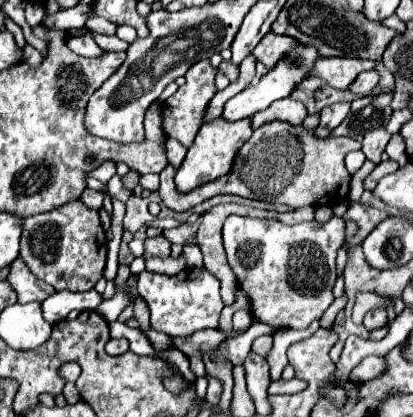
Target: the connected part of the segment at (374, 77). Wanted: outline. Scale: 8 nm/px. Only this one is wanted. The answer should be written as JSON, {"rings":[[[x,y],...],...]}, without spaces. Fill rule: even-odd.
{"rings":[[[368,70],[368,72],[362,72],[358,78],[356,78],[356,84],[352,84],[352,92],[360,94],[360,96],[366,96],[370,94],[370,90],[378,84],[380,80],[380,74],[376,70]]]}

